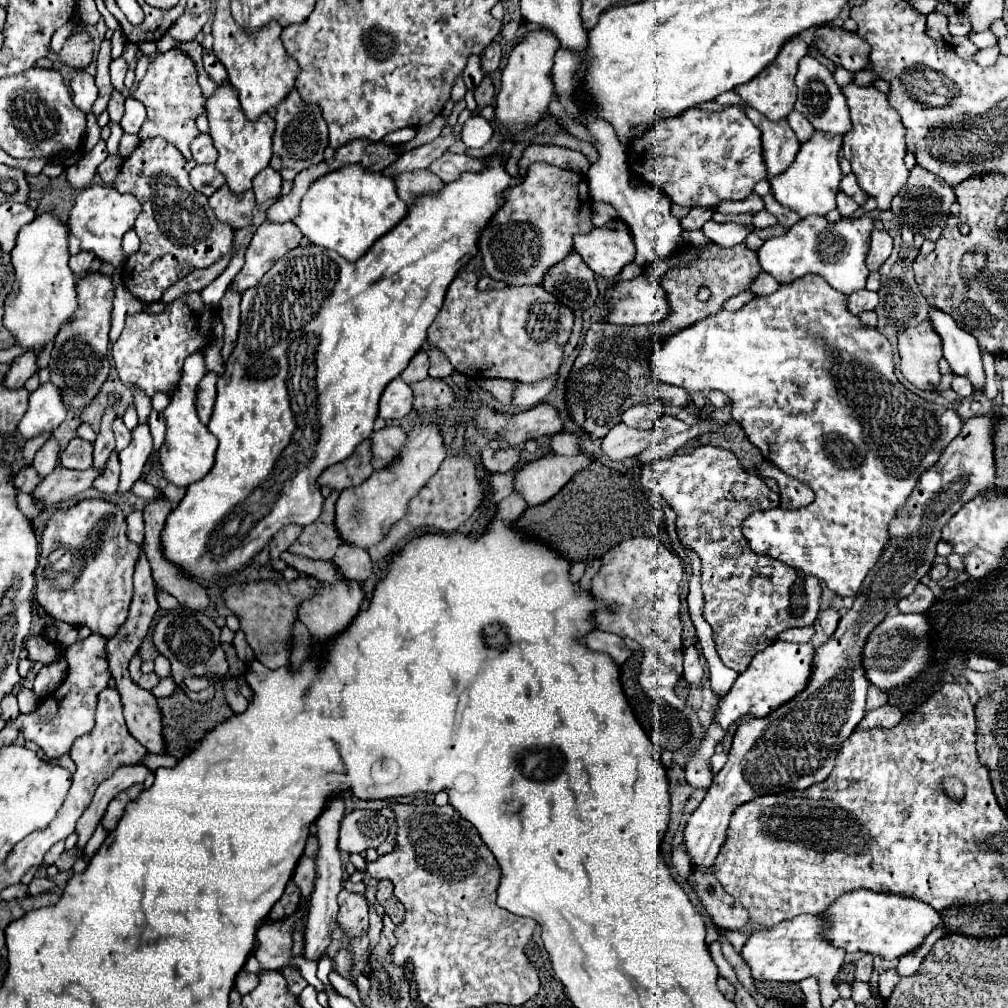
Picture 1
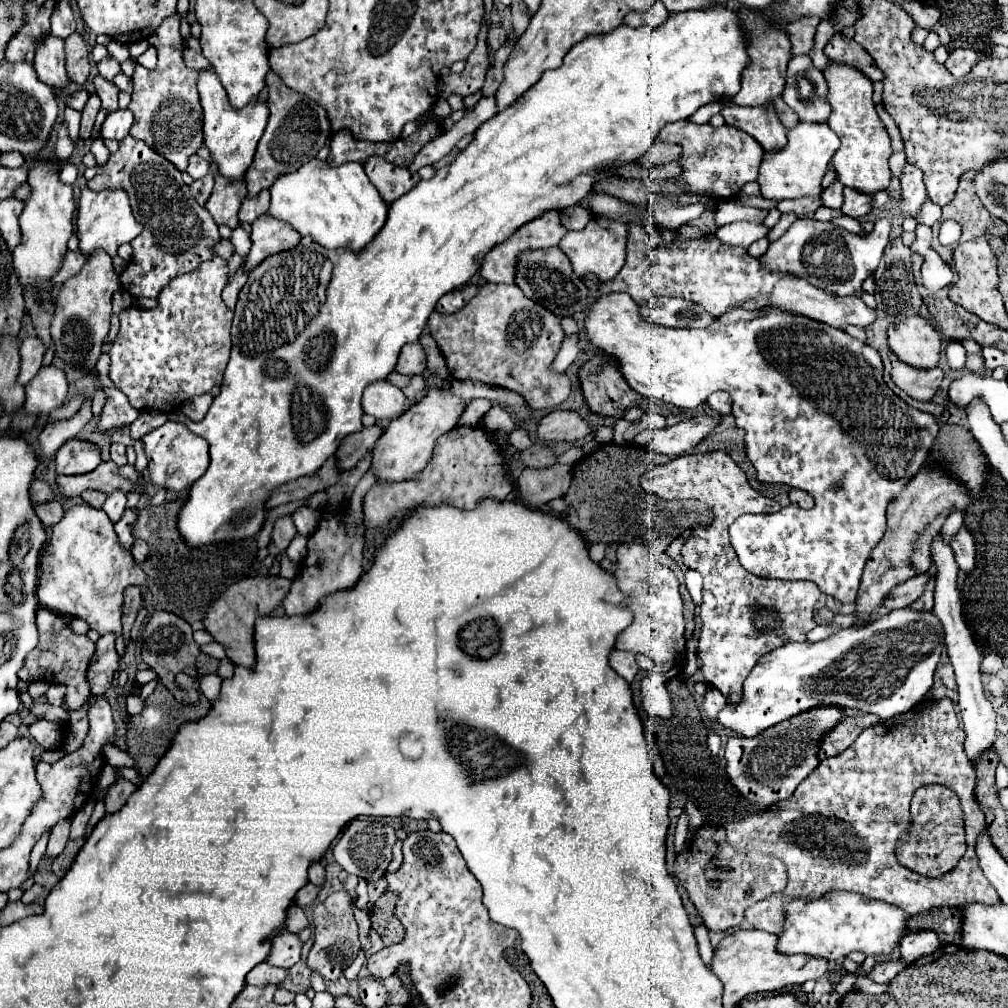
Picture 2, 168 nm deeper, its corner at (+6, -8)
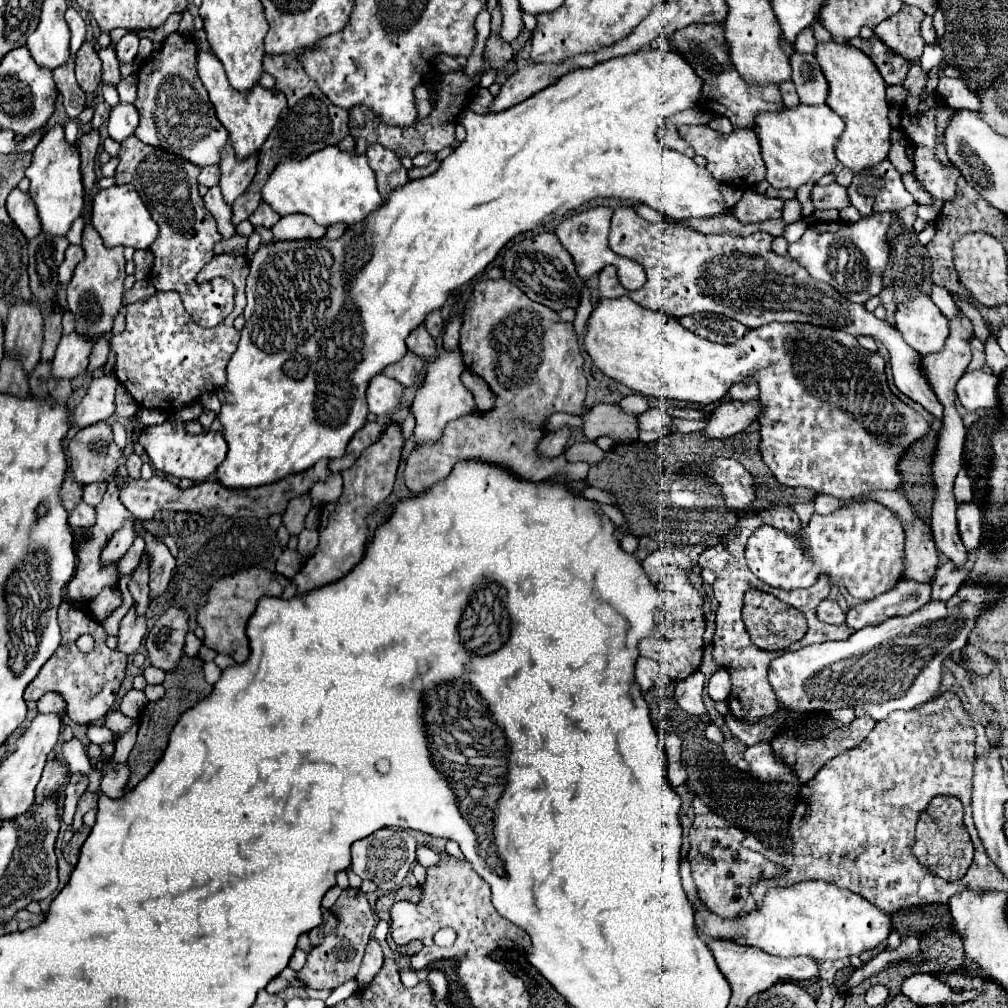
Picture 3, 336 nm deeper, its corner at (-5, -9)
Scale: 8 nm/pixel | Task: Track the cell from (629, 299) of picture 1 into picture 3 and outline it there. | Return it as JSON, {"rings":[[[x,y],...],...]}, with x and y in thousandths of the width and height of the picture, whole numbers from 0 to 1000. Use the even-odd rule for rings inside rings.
{"rings":[[[708,312],[681,313],[673,319],[679,325],[683,325],[685,329],[688,329],[690,333],[712,339],[712,341],[726,341],[742,329],[742,325],[732,321],[730,317],[724,317],[724,315],[718,315],[718,313],[708,313]]]}

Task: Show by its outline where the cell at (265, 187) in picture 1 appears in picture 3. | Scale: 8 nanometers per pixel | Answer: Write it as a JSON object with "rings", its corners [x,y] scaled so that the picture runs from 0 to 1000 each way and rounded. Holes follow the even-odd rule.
{"rings":[[[258,202],[256,208],[254,208],[246,218],[248,218],[248,222],[250,222],[252,226],[256,226],[256,224],[270,226],[270,224],[278,218],[278,214],[272,212],[272,208],[270,208],[266,202]]]}

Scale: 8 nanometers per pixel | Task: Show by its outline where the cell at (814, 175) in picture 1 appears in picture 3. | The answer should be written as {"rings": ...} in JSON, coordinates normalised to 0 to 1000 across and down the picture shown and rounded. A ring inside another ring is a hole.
{"rings":[[[792,103],[790,107],[776,107],[774,111],[754,111],[748,117],[748,127],[762,167],[760,181],[768,187],[794,187],[802,179],[810,181],[825,171],[831,161],[827,155],[827,143],[831,141],[837,123],[819,103]]]}

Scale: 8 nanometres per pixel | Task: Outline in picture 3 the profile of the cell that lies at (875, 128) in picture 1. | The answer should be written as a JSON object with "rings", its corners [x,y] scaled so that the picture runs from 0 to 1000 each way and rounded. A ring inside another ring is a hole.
{"rings":[[[817,42],[810,44],[808,56],[821,79],[821,97],[819,103],[837,119],[839,127],[829,141],[829,157],[851,171],[863,163],[871,163],[881,157],[883,149],[883,123],[881,123],[881,101],[877,95],[879,83],[869,69],[867,62],[843,44]]]}

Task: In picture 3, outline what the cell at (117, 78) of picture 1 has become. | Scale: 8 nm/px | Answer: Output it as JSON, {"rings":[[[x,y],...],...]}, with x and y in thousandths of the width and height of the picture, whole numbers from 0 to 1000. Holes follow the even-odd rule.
{"rings":[[[125,34],[121,40],[117,40],[113,44],[115,56],[119,62],[131,62],[135,58],[135,50],[137,50],[137,36],[135,34]]]}

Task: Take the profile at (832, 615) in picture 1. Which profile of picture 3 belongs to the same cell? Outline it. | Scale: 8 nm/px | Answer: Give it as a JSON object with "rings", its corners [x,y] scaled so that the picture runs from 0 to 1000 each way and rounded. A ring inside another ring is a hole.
{"rings":[[[815,595],[810,603],[810,611],[812,615],[824,620],[833,620],[838,617],[839,613],[839,609],[833,605],[829,595]]]}

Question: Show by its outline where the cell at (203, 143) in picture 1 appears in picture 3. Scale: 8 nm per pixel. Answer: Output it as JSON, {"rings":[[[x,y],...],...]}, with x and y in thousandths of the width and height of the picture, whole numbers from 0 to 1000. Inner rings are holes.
{"rings":[[[202,165],[198,175],[196,175],[196,181],[202,183],[202,185],[214,185],[218,179],[218,167],[216,165]]]}

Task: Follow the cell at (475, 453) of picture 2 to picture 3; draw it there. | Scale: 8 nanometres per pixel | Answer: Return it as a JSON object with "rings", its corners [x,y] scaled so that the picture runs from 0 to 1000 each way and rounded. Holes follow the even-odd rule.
{"rings":[[[500,276],[474,280],[466,298],[460,302],[458,317],[455,346],[462,366],[484,379],[492,393],[492,401],[484,409],[448,417],[442,421],[440,431],[433,440],[425,438],[407,448],[401,466],[407,488],[421,488],[431,478],[442,474],[454,456],[464,454],[498,460],[516,474],[526,474],[530,478],[550,472],[560,472],[565,478],[579,476],[583,460],[563,460],[560,450],[550,454],[534,450],[534,440],[542,431],[542,417],[550,409],[581,411],[579,357],[575,353],[569,323],[558,319],[550,308],[528,300]]]}

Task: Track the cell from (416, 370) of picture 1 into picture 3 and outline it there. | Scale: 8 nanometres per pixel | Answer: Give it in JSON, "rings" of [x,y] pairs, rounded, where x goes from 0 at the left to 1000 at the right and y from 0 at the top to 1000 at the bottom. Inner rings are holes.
{"rings":[[[417,321],[415,325],[411,325],[411,327],[407,329],[407,333],[403,335],[403,341],[405,341],[405,345],[407,345],[411,351],[415,351],[415,353],[419,353],[419,355],[431,355],[431,353],[435,351],[435,347],[433,347],[433,337],[425,331],[425,327],[421,325],[421,321]]]}

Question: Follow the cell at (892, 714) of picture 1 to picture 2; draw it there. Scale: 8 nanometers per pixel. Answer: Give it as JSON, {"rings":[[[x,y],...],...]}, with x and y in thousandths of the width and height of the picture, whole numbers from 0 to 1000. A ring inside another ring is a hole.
{"rings":[[[854,709],[854,711],[840,711],[836,717],[832,717],[832,721],[828,721],[828,725],[824,725],[824,729],[820,729],[820,733],[816,735],[816,751],[826,751],[826,749],[832,749],[834,745],[838,745],[850,731],[856,723],[860,721],[866,721],[874,717],[874,713],[870,709]]]}

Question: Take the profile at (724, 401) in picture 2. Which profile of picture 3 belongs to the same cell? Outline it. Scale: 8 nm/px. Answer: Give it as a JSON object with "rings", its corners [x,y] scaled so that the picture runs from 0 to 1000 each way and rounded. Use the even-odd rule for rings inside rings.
{"rings":[[[738,375],[732,381],[728,381],[722,391],[726,397],[748,397],[752,395],[752,389],[752,379],[748,375]]]}

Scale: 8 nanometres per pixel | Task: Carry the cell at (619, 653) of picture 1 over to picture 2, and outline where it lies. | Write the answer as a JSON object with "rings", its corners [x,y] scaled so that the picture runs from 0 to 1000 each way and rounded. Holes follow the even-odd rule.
{"rings":[[[608,644],[604,650],[604,660],[622,676],[626,678],[630,668],[634,666],[632,658],[630,658],[630,648],[624,646],[616,646],[616,644]]]}

